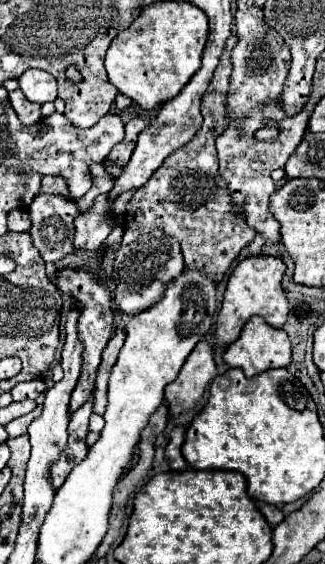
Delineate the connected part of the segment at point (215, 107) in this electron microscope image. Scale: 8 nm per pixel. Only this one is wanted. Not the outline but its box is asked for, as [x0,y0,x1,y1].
[125,35,257,283]

